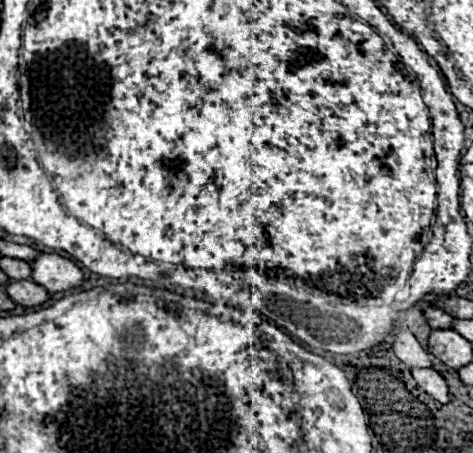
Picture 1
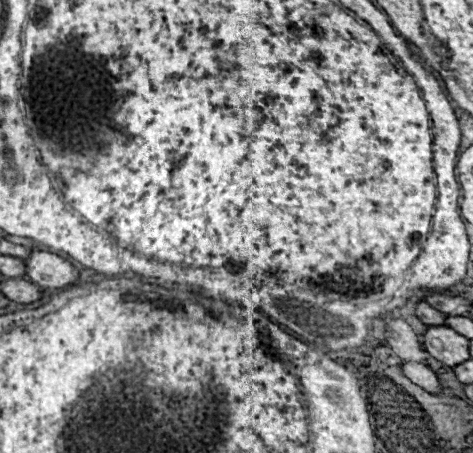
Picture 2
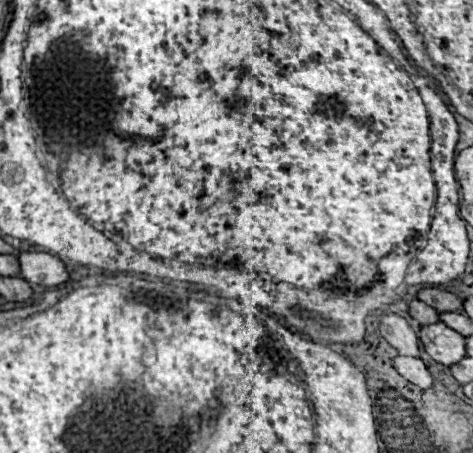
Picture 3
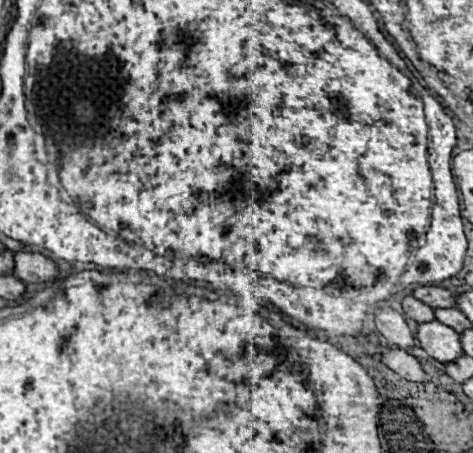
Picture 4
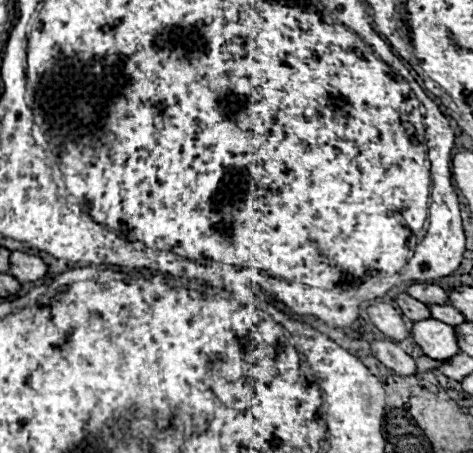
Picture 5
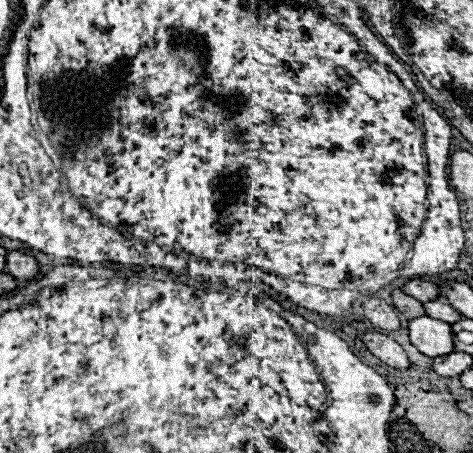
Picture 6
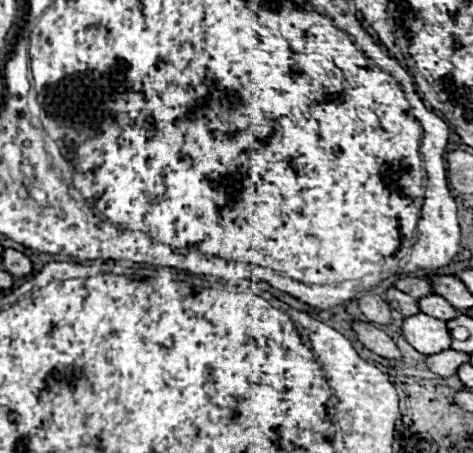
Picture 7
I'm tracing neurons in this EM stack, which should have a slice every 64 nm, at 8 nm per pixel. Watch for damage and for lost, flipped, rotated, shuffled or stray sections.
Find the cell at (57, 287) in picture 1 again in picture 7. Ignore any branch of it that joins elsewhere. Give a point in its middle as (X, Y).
(16, 263)

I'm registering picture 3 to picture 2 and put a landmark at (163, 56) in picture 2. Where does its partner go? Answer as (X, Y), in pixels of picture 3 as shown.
(163, 56)

